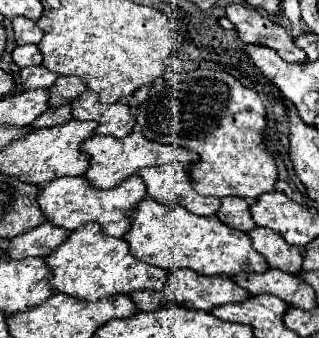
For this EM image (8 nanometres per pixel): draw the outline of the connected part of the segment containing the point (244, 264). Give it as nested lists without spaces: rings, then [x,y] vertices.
[[[145,198],[133,212],[133,224],[125,240],[131,246],[131,252],[145,260],[147,264],[179,270],[191,268],[203,276],[235,276],[241,272],[265,272],[269,264],[263,254],[253,248],[253,242],[247,232],[229,228],[217,216],[195,216],[179,204],[161,204],[153,198]]]

